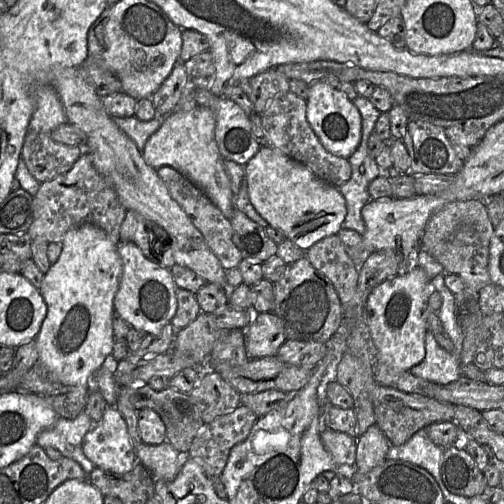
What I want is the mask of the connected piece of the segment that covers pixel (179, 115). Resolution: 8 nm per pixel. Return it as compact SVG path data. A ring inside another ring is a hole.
M198 106L191 111L172 111L164 117L159 129L153 133L141 150L145 162L157 169L169 166L176 169L198 186L231 219L234 211L234 196L231 180L223 164L215 139L216 119L214 112L206 106Z

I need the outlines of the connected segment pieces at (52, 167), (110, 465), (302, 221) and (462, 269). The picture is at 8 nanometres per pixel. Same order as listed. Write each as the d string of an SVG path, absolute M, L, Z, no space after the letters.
M28 131L21 150L21 160L33 177L42 183L69 171L83 153L83 146L56 142L50 132Z
M108 407L101 420L97 424L94 424L91 430L85 434L82 442L82 450L86 458L95 467L114 474L130 472L139 463L127 430L126 422L115 407Z
M261 146L244 166L249 199L267 223L304 252L319 240L337 235L347 208L338 187L317 177L308 167L276 148Z
M483 200L451 202L435 212L427 222L420 250L432 255L443 266L445 273L461 277L467 291L478 293L489 283L489 249L494 229Z

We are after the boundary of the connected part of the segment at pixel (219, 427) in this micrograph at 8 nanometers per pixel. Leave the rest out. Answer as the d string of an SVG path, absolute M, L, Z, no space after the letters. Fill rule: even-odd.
M244 405L215 418L199 430L188 454L203 468L205 475L219 478L231 449L243 442L257 421L256 414Z

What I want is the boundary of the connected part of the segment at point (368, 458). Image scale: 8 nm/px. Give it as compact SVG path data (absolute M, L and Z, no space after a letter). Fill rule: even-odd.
M377 425L370 426L358 436L356 461L354 467L358 473L365 473L386 460L391 443Z

